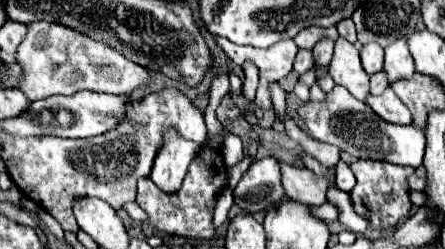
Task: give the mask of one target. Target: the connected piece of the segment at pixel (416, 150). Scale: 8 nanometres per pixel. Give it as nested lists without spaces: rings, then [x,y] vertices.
[[[335,86],[325,102],[305,102],[299,108],[299,116],[303,118],[311,138],[337,146],[339,150],[349,152],[355,158],[369,158],[369,160],[385,160],[399,166],[419,168],[423,164],[425,152],[425,134],[415,126],[395,126],[379,120],[373,116],[367,104],[355,100],[345,88]]]

